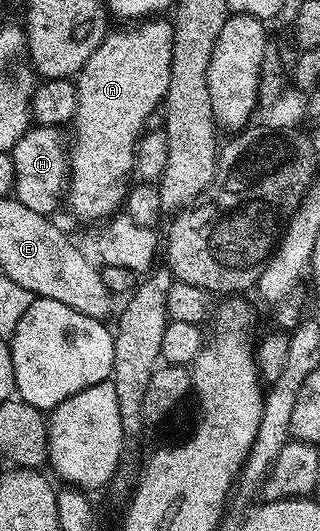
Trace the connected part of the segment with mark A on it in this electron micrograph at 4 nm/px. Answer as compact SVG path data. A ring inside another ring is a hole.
M151 18L127 26L124 32L108 31L101 46L93 50L89 62L75 80L77 108L73 121L75 141L69 144L69 179L65 204L79 220L103 220L116 215L124 207L127 190L135 171L135 145L148 127L147 119L164 103L169 90L169 70L173 62L174 23L167 18Z

